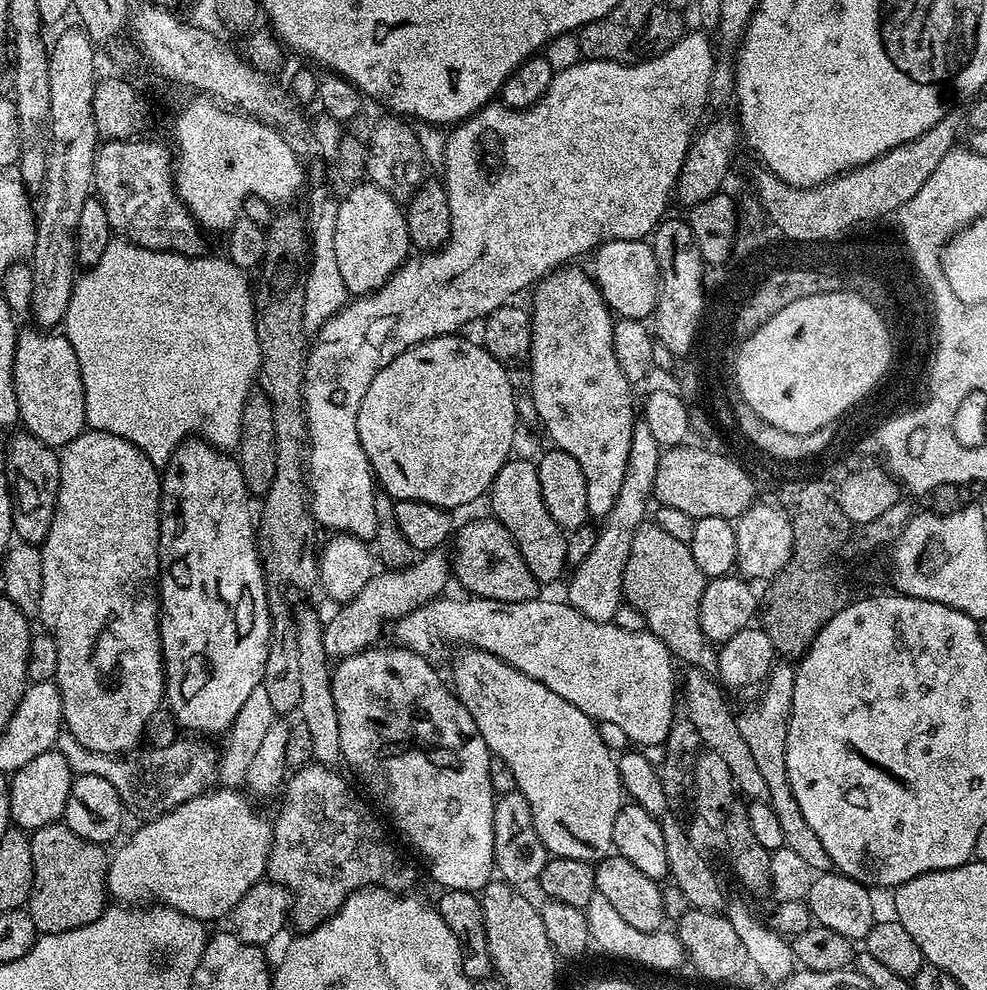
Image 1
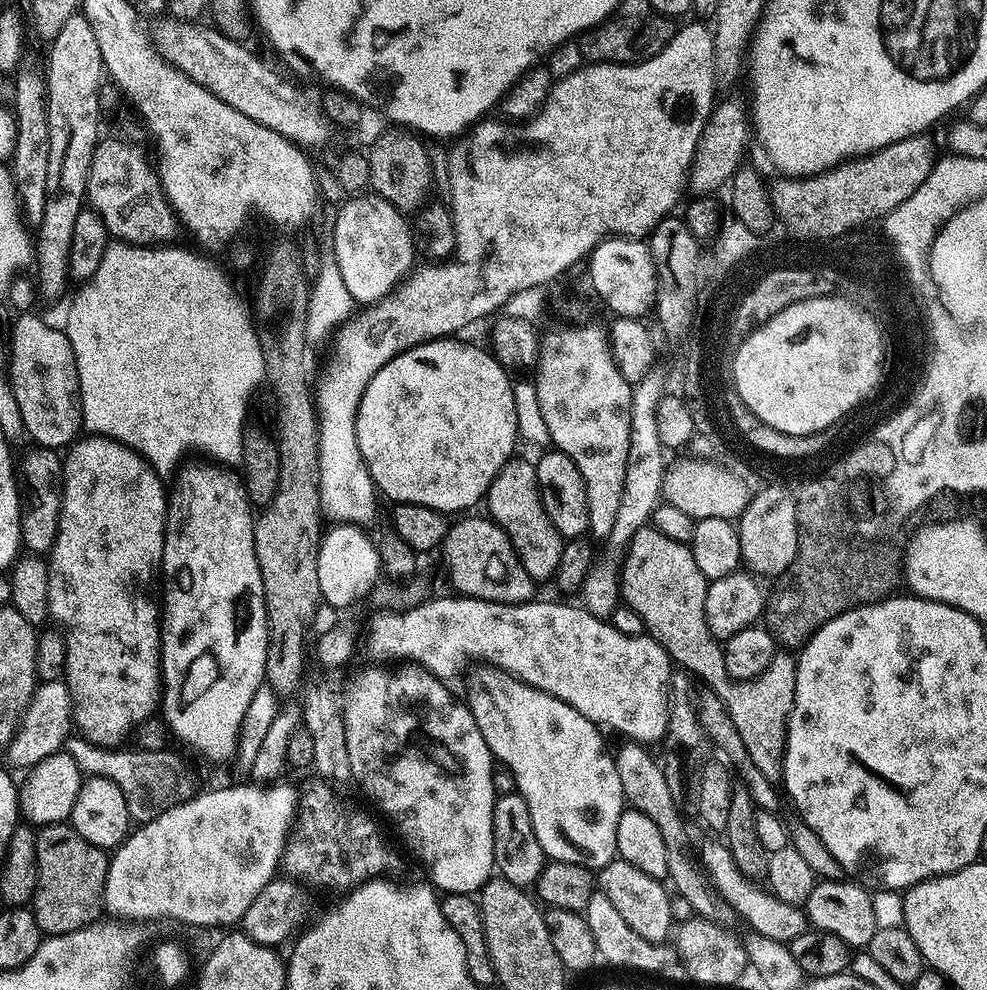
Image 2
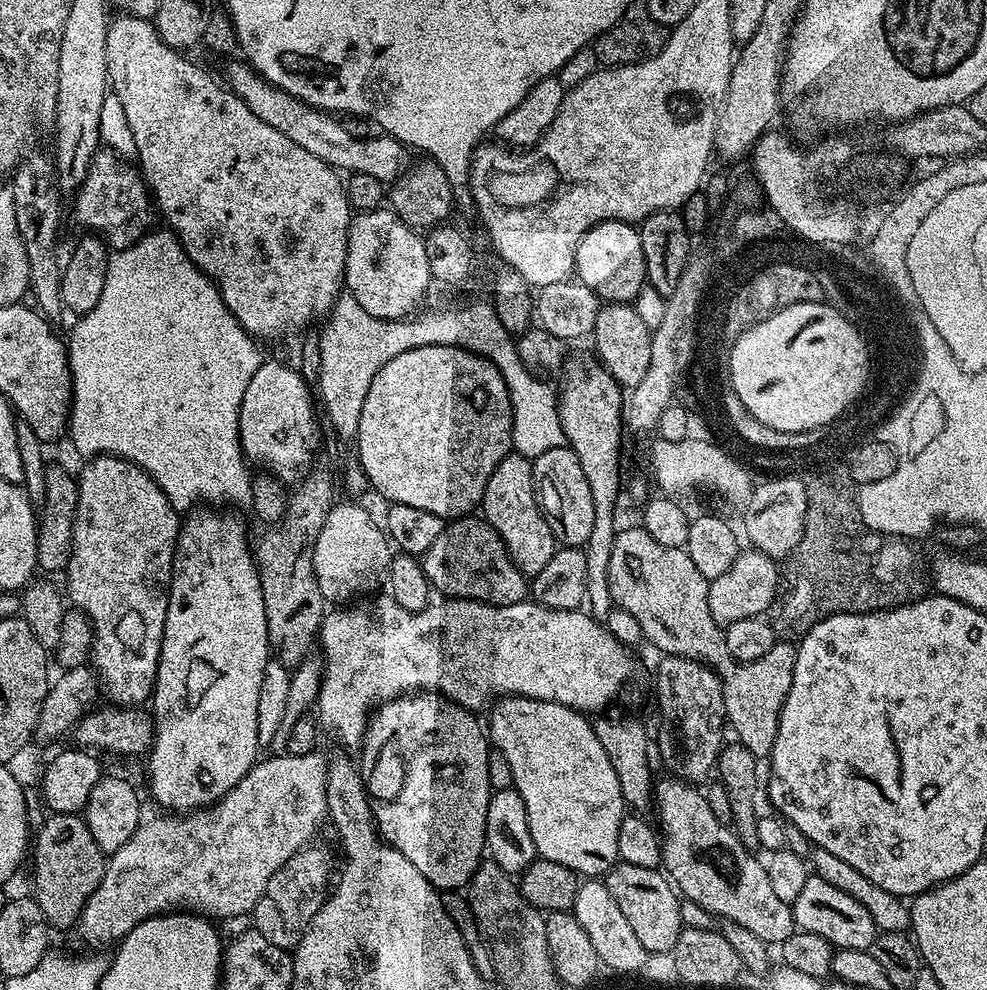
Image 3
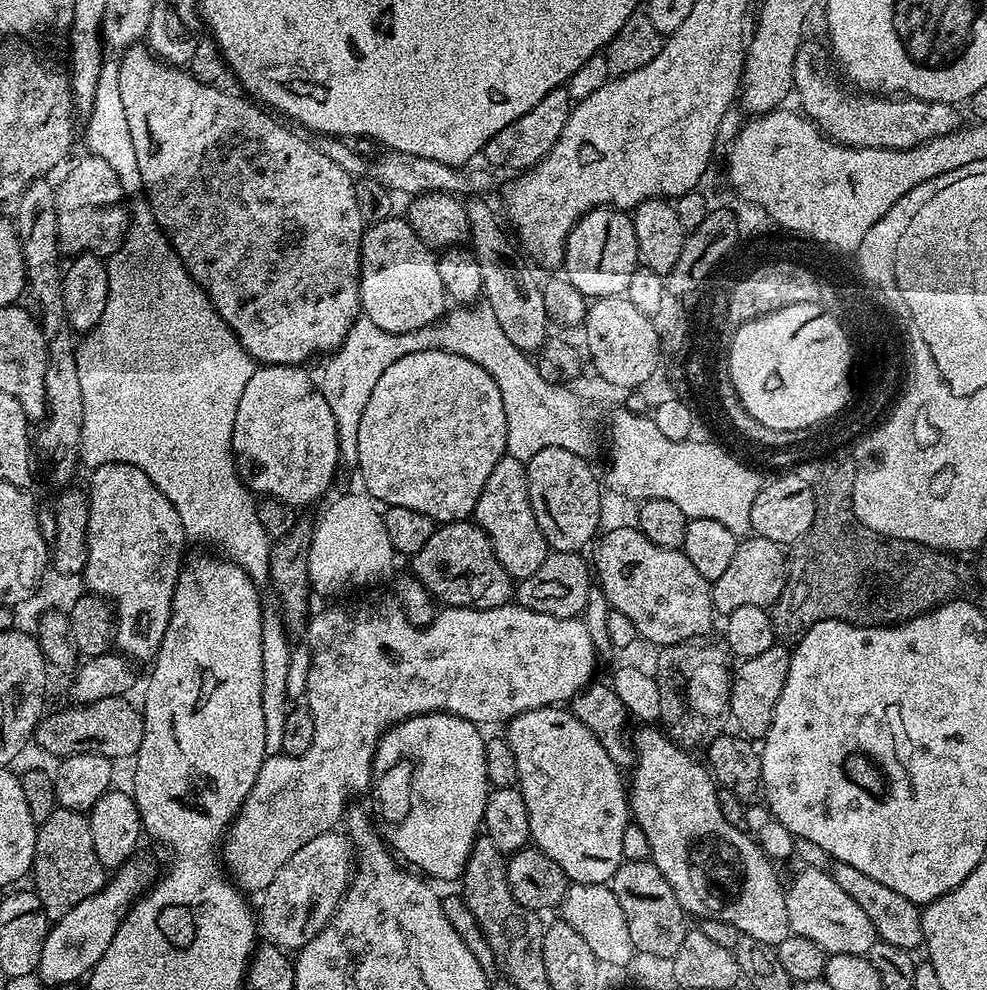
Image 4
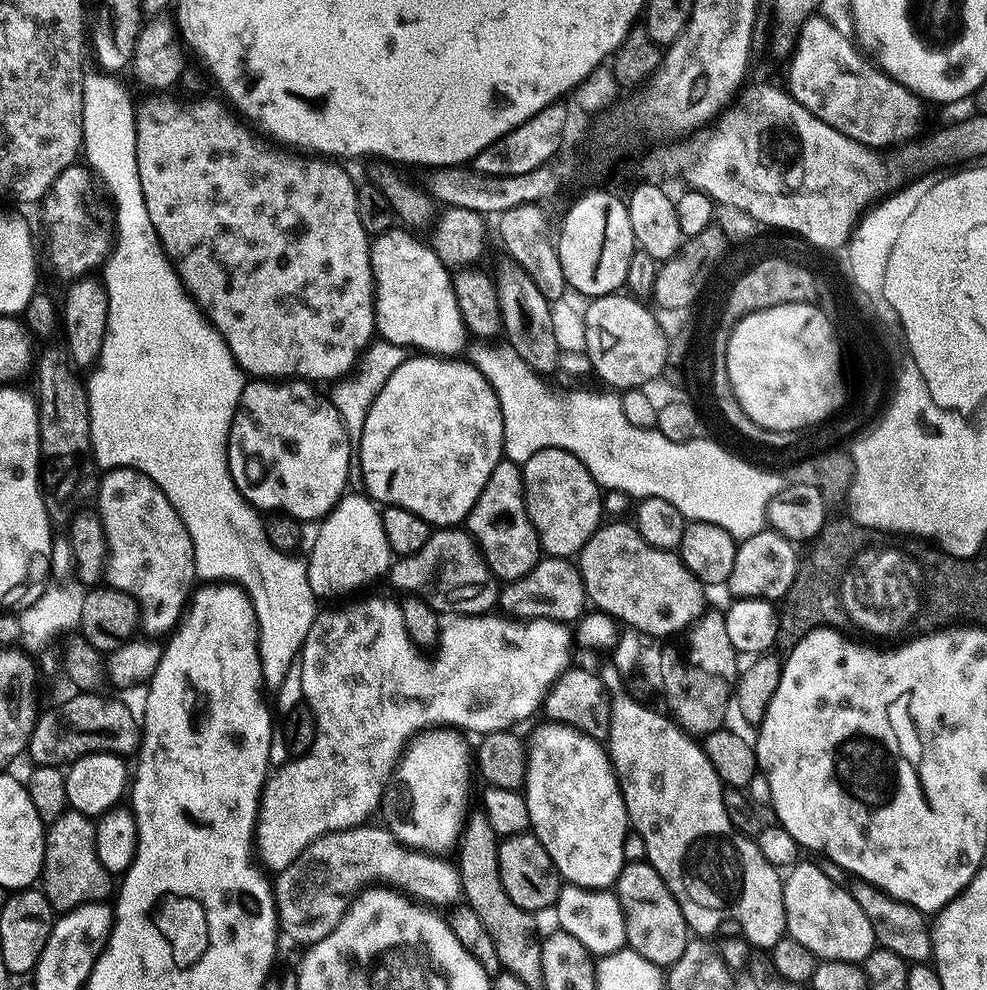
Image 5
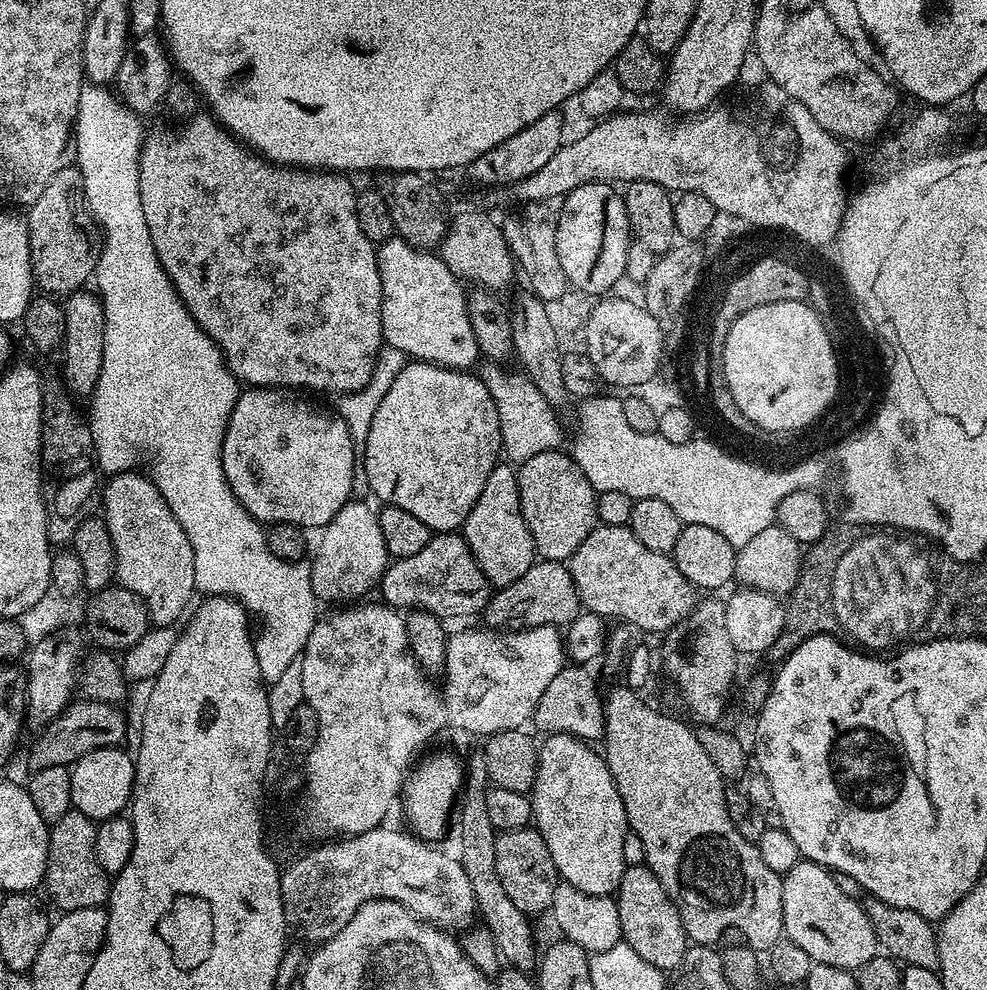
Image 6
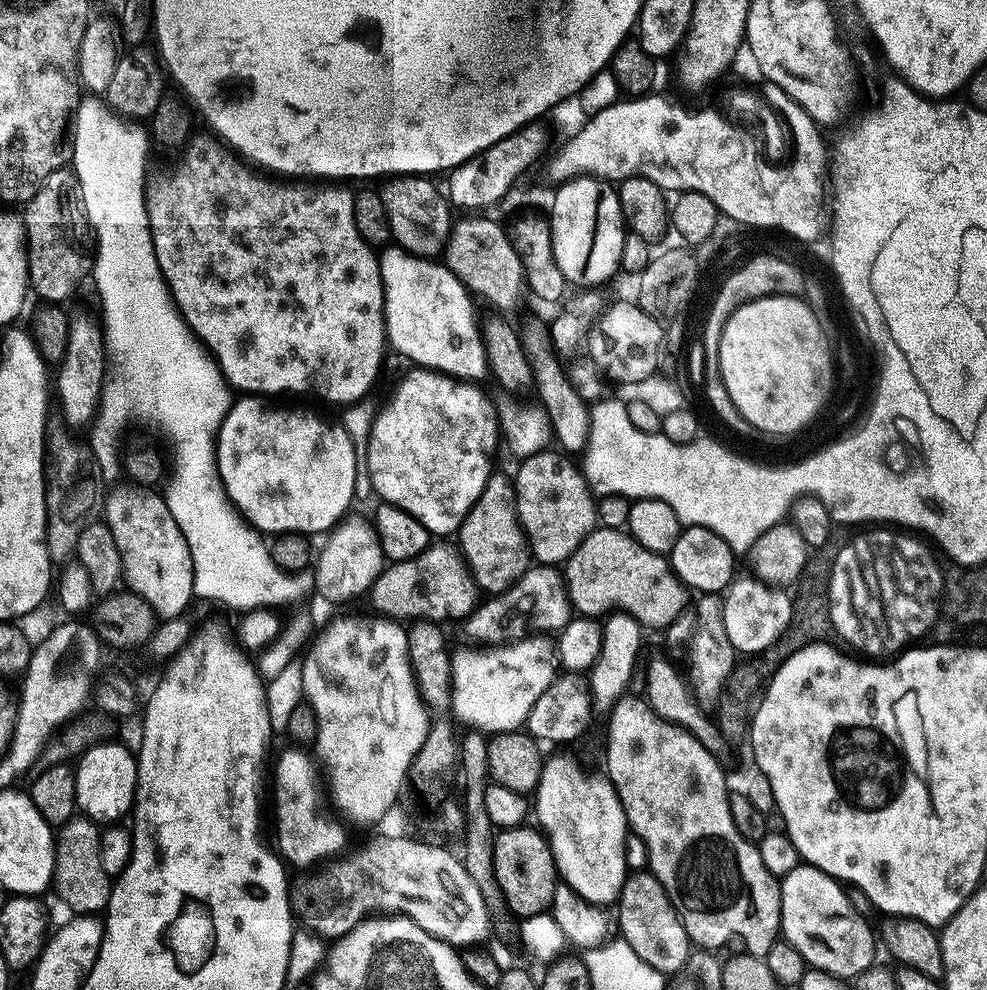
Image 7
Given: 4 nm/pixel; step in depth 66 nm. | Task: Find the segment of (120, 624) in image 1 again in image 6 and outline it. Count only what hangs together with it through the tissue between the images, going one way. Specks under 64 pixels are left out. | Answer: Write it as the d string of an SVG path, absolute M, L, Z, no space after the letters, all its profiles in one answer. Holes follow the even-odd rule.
M129 470L111 477L108 485L103 485L104 513L102 519L108 528L112 539L112 545L116 551L116 574L115 579L119 587L138 594L148 607L148 618L156 626L172 626L176 619L184 612L192 592L197 591L196 579L194 578L194 550L190 546L190 538L186 538L186 530L174 518L166 498L152 483L147 475L139 476L139 471Z

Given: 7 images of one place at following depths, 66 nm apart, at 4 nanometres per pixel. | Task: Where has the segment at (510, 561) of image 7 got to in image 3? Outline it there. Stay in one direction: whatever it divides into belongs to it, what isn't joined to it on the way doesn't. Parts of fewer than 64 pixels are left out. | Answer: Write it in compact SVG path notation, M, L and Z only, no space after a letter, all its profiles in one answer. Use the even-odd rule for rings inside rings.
M513 450L506 458L502 458L502 462L498 462L498 466L494 466L494 474L490 474L490 482L486 482L483 508L483 519L502 538L514 566L518 566L525 577L536 576L538 570L545 568L546 562L554 558L558 545L536 501L532 460L529 457Z

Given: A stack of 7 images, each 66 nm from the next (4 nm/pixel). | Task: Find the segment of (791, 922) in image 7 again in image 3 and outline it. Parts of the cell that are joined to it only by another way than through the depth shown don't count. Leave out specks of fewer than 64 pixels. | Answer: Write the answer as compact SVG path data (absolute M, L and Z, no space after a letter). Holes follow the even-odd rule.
M815 874L809 875L802 894L798 895L797 900L790 907L795 927L799 931L822 934L822 938L829 940L833 949L836 950L871 949L872 941L878 935L874 918L870 918L870 914L866 910L866 906L862 906L862 902L850 898L850 894L842 894L842 890L830 886L830 882L822 882L822 878Z

